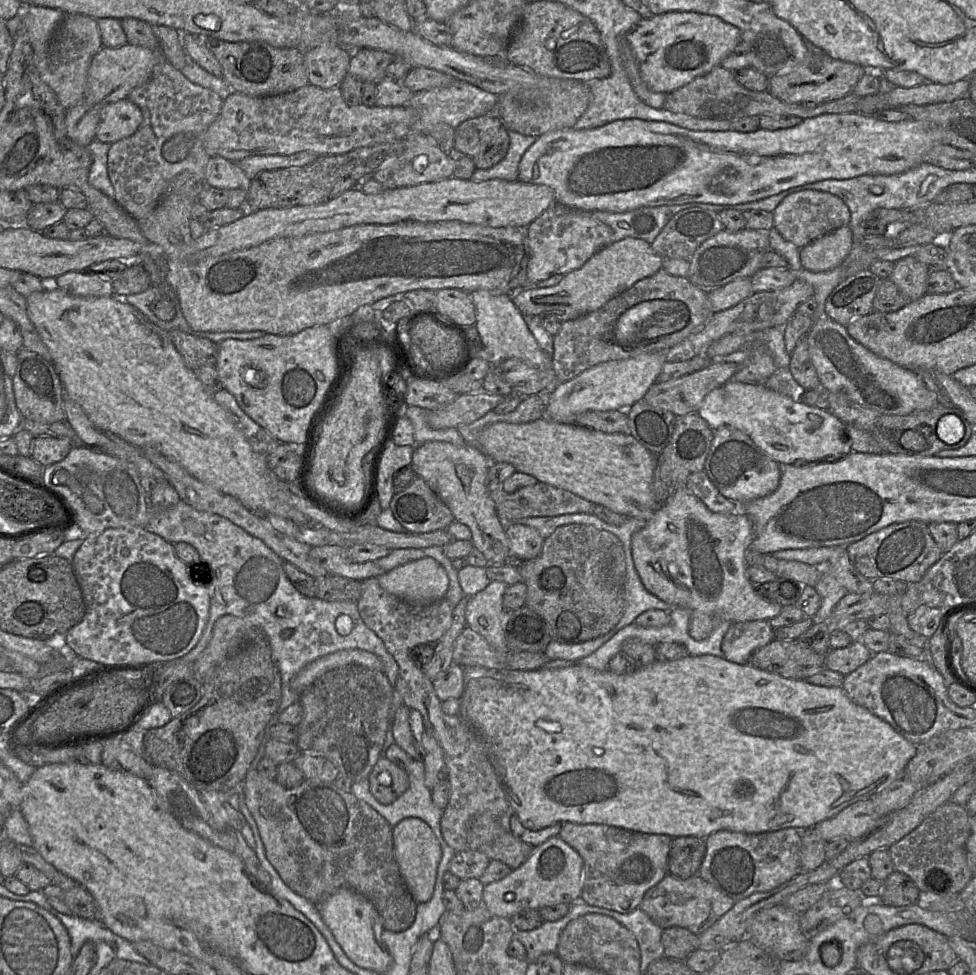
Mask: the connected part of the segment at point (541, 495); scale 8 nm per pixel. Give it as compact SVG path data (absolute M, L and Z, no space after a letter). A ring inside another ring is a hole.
M538 481L532 486L504 494L496 511L500 521L506 526L529 517L594 514L595 505L567 490Z

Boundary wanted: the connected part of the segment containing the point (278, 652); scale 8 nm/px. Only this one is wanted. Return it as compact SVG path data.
M148 498L147 522L144 528L172 544L185 542L192 545L199 553L199 564L202 567L197 570L197 576L202 582L205 581L209 589L209 618L202 636L191 651L178 659L193 663L211 640L215 621L226 614L242 618L260 628L270 644L272 661L281 676L282 697L277 712L266 726L265 735L250 769L256 769L264 757L266 744L271 739L270 729L278 723L280 714L300 699L300 695L291 689L291 679L307 664L339 650L362 649L380 658L383 665L382 672L394 688L381 756L395 743L393 718L397 708L402 705L395 692L398 664L387 651L382 639L364 623L357 602L351 600L329 602L302 595L287 577L284 571L284 560L263 541L250 535L227 518L198 511L181 500L173 507L156 509L150 507Z

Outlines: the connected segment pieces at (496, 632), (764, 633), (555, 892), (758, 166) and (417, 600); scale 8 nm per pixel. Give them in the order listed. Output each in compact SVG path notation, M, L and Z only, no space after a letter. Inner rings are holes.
M491 581L482 591L468 597L466 625L483 636L497 651L509 651L506 641L506 619L508 611L503 606L507 584Z
M768 620L733 623L723 637L721 649L723 658L746 664L752 654L774 639L774 628Z
M559 835L552 836L534 847L528 859L506 877L485 885L483 905L493 915L511 919L527 908L539 910L559 903L576 903L581 895L582 872L583 859L579 853Z
M858 113L823 114L804 119L797 126L765 130L759 128L755 132L728 131L694 131L667 122L642 119L621 119L592 129L563 128L540 135L527 149L519 163L518 181L524 183L543 184L549 186L555 194L555 203L574 207L585 211L626 212L642 206L676 205L685 203L710 203L717 205L736 205L762 200L796 186L827 179L845 180L863 175L897 175L923 164L924 156L936 145L941 144L942 132L939 127L920 120L905 119L899 122L885 122L874 115Z
M432 557L400 565L378 577L381 587L391 595L417 607L445 598L449 577Z

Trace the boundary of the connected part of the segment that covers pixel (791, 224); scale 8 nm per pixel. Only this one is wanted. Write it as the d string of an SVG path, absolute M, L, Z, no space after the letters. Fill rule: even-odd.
M817 190L790 194L773 211L773 227L783 239L799 249L833 230L848 226L849 222L850 211L845 202L833 194Z

